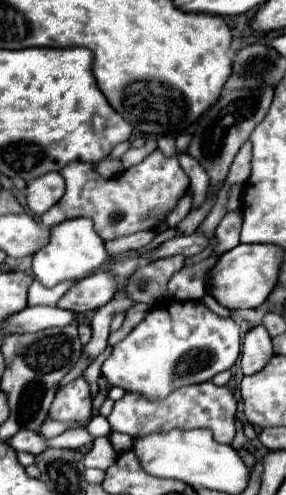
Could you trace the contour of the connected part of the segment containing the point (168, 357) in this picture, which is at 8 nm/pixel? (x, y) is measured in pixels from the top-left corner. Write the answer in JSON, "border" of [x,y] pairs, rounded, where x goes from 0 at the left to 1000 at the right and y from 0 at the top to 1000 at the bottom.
{"border":[[[591,608],[535,620],[514,640],[395,701],[353,749],[388,778],[514,802],[577,802],[612,782],[710,774],[815,741],[843,709],[843,669],[822,644],[759,640],[710,608]]]}

